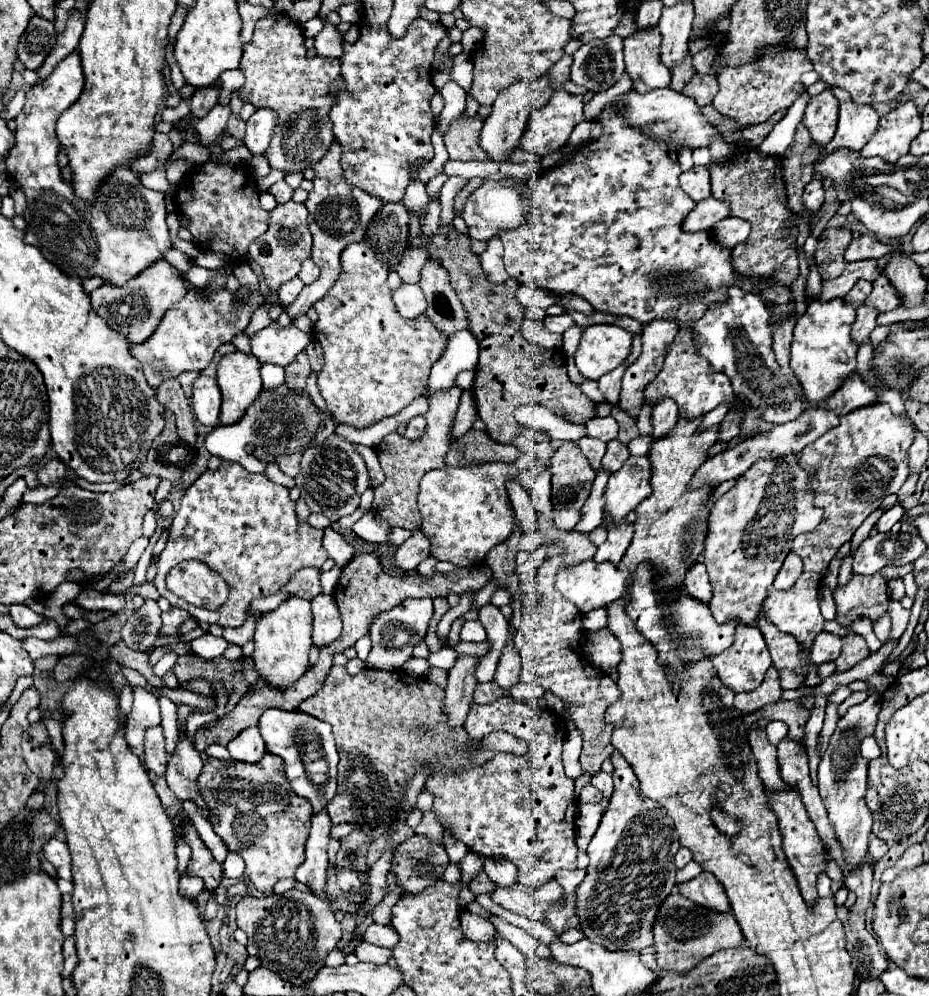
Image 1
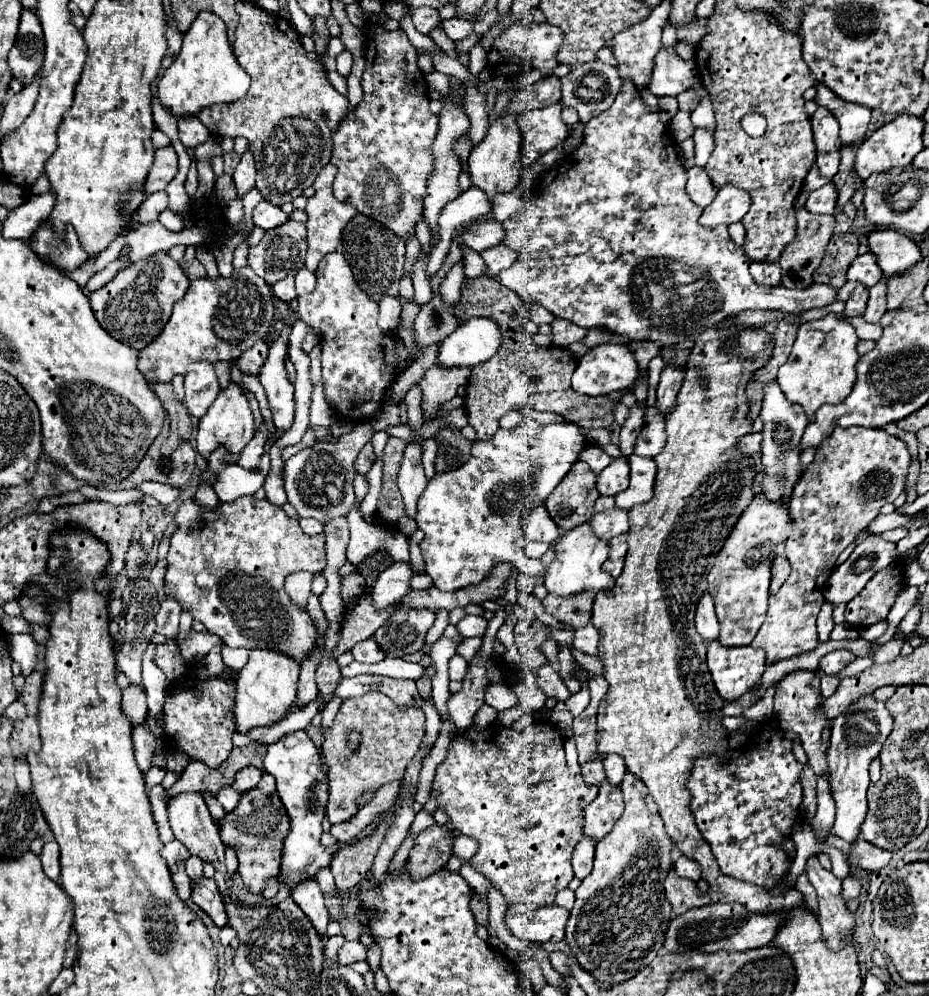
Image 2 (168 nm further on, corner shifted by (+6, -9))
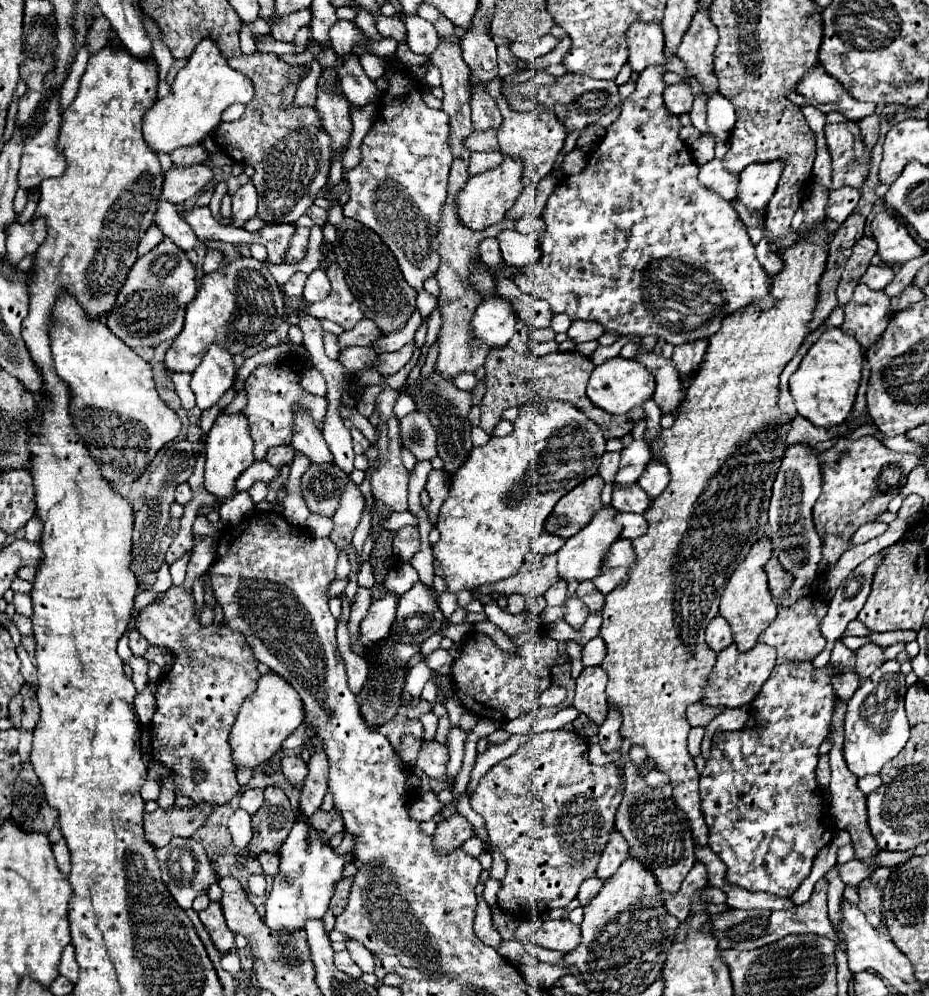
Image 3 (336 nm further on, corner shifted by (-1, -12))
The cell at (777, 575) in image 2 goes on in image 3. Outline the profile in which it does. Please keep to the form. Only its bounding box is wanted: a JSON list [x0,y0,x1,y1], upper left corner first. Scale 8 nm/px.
[765,558,793,598]

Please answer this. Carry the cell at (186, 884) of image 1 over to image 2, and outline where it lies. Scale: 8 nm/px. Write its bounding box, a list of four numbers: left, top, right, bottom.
[162,839,190,901]

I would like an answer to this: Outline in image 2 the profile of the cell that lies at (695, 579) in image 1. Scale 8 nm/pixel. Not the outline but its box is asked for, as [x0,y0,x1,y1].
[694,593,718,641]

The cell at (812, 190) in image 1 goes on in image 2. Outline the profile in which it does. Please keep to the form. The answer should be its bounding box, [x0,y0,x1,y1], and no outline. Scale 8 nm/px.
[804,183,836,213]

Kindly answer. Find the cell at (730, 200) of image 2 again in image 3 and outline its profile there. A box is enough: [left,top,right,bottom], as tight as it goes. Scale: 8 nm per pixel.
[737,160,785,210]

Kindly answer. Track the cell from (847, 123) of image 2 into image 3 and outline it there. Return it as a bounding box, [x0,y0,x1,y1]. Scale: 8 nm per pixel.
[797,66,875,120]

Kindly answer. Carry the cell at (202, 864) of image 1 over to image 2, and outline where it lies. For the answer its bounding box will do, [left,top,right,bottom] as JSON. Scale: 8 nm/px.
[192,875,228,927]

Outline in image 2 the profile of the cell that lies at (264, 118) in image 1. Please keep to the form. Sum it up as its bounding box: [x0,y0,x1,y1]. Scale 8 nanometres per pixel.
[234,149,256,197]

